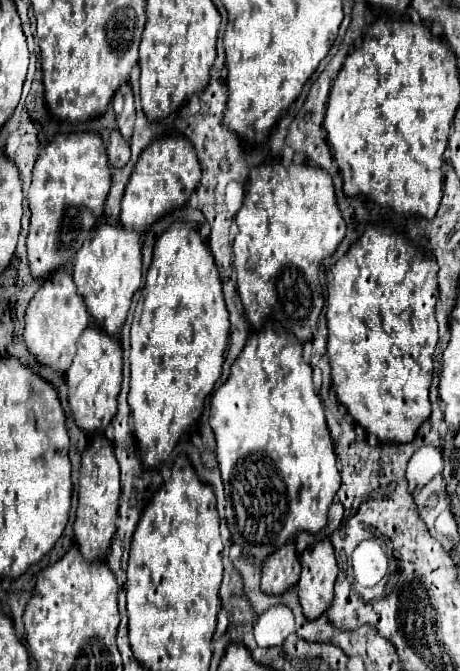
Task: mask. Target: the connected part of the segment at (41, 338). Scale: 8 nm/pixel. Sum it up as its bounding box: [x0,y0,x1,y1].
[24,272,90,372]

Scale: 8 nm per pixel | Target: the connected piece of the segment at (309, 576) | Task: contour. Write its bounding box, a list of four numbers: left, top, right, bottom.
[296,538,338,620]

